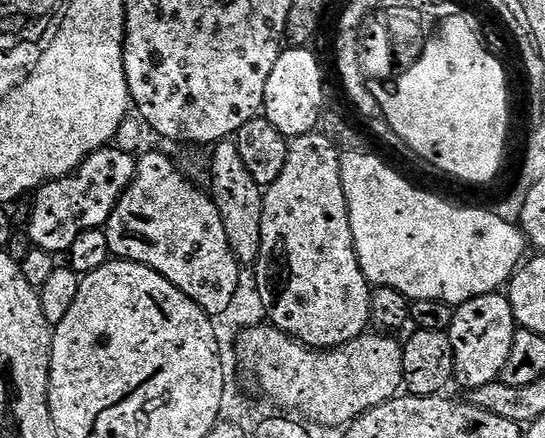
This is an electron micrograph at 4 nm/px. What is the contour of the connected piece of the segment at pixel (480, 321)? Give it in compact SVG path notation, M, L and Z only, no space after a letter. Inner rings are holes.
M496 292L473 296L461 304L464 305L457 310L456 317L452 320L452 332L450 331L450 356L454 361L454 376L456 372L462 387L480 390L495 381L502 368L502 362L494 353L515 331L513 308L507 295Z

